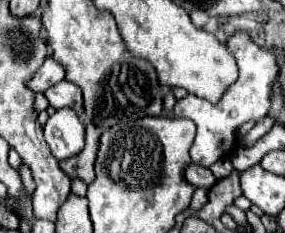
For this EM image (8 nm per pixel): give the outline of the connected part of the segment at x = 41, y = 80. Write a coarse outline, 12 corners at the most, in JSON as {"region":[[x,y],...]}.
{"region":[[48,57],[28,87],[38,93],[64,79],[64,67]]}

